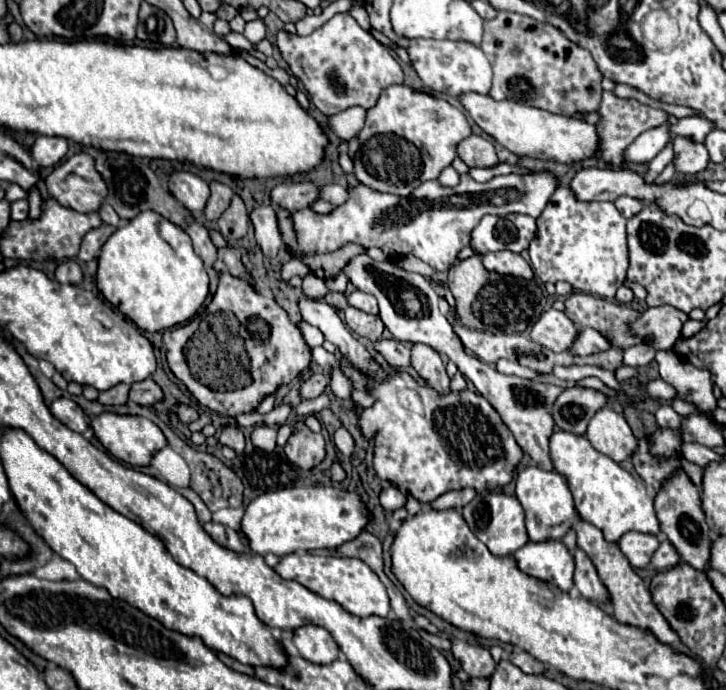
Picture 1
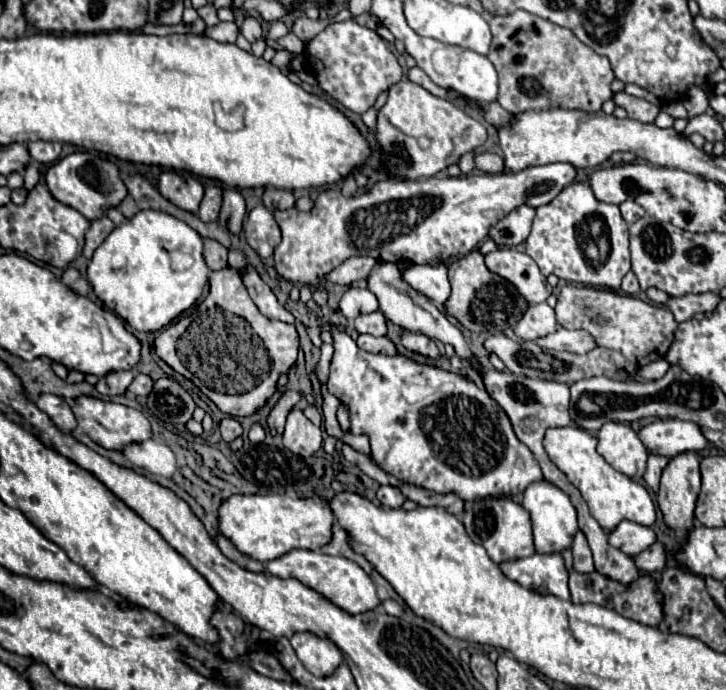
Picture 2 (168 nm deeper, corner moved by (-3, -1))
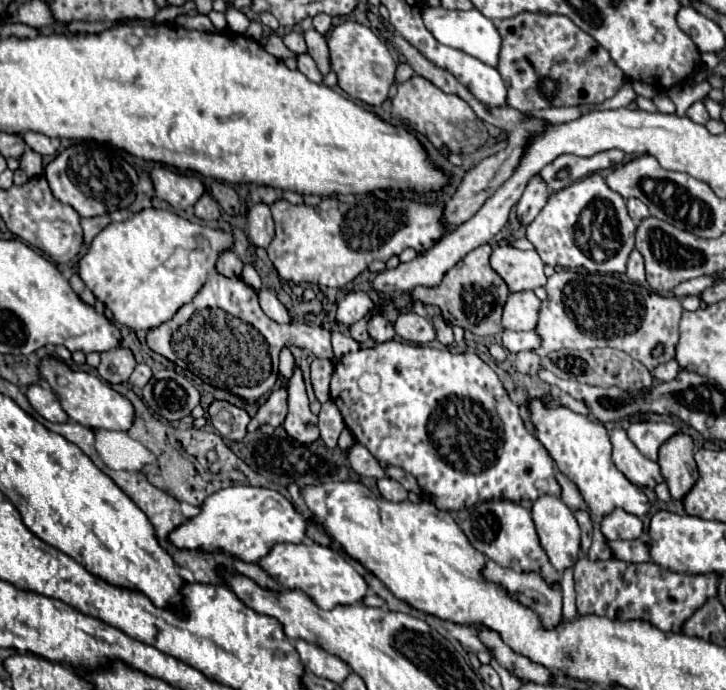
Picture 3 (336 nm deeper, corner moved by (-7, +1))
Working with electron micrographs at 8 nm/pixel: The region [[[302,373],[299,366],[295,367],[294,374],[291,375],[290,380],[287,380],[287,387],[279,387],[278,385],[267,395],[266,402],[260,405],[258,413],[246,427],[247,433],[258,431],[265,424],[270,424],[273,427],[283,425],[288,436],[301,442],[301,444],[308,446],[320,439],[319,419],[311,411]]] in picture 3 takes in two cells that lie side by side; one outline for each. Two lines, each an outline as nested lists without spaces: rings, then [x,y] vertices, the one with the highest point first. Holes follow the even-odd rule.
[[[297,366],[290,380],[287,380],[288,415],[283,427],[293,440],[308,446],[320,439],[320,429],[318,416],[312,413],[309,405],[302,373]]]
[[[276,386],[266,398],[266,402],[260,405],[258,413],[250,420],[249,426],[246,427],[247,433],[258,431],[265,424],[270,424],[273,427],[283,425],[288,415],[287,387]]]

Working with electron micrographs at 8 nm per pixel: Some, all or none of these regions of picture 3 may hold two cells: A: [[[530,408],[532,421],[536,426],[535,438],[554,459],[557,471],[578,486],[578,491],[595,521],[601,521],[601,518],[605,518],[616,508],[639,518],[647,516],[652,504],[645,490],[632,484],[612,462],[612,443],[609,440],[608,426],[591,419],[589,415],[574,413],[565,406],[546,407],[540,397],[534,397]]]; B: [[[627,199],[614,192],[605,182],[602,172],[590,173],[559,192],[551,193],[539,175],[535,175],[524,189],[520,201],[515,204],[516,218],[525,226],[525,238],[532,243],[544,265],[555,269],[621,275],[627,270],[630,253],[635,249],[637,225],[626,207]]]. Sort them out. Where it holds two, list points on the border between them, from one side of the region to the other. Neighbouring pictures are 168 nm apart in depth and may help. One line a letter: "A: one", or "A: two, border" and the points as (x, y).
A: one
B: two, border (551, 193), (547, 198), (547, 202), (525, 227)

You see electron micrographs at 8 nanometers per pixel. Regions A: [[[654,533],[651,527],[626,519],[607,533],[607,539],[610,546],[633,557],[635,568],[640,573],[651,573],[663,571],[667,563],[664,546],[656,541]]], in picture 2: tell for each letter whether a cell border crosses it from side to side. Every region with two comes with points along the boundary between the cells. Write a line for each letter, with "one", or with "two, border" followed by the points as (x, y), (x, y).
A: two, border (656, 541), (644, 548), (632, 556)

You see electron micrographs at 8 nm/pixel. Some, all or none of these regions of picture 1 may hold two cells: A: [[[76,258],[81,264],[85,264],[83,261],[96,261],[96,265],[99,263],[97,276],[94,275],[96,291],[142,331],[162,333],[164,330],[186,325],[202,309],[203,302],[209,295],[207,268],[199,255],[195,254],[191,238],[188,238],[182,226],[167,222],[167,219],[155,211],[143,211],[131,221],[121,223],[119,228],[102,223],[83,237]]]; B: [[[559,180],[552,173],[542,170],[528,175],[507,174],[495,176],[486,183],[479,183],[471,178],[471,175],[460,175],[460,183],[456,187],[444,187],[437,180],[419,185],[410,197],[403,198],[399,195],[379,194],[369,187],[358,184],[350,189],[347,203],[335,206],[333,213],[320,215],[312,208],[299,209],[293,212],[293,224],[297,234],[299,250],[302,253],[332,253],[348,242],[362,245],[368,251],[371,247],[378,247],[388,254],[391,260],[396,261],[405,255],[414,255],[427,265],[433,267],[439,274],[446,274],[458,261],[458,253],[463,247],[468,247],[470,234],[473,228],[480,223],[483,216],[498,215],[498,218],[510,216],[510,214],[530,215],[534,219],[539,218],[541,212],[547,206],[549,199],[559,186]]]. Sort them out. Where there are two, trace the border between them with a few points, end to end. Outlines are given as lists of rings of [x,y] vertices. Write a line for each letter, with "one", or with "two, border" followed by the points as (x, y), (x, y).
A: two, border (116, 228), (102, 245), (96, 261)
B: one

